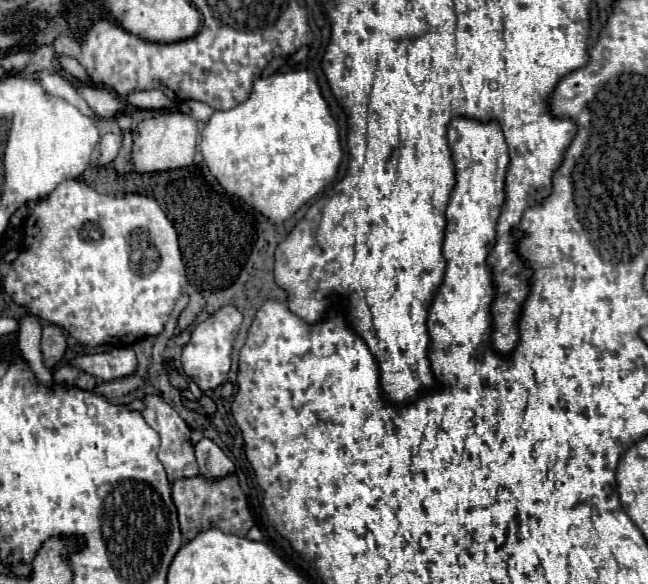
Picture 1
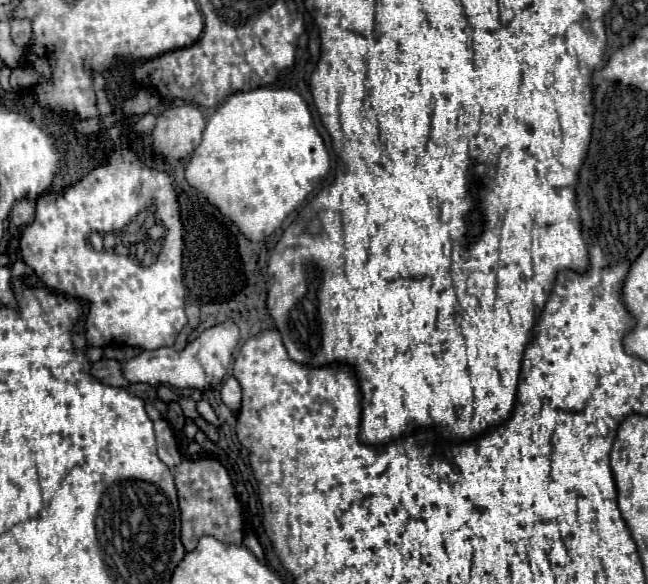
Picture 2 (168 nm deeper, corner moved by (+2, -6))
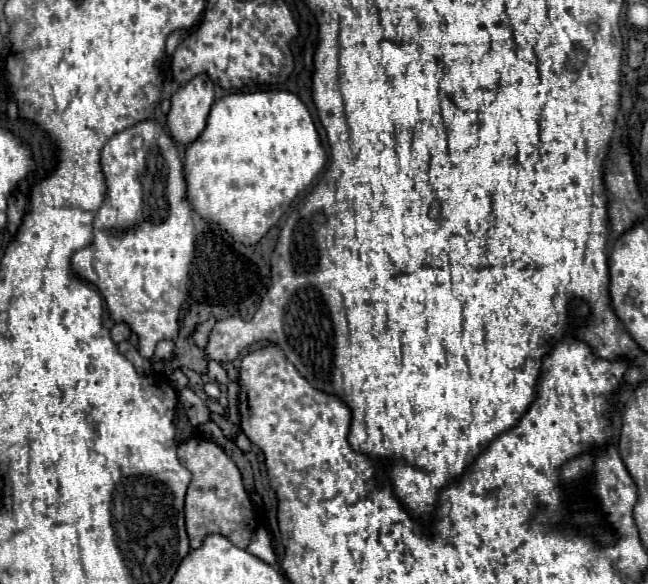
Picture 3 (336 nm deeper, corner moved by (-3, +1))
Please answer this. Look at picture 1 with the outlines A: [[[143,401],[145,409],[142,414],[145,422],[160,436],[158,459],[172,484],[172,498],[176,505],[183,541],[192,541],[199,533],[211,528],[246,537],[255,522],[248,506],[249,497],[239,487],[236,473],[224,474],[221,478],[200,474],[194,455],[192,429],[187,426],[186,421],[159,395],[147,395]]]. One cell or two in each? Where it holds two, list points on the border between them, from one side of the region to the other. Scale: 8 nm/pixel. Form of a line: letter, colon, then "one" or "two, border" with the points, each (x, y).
A: two, border (199, 474), (196, 473), (193, 476), (177, 478), (172, 484)

